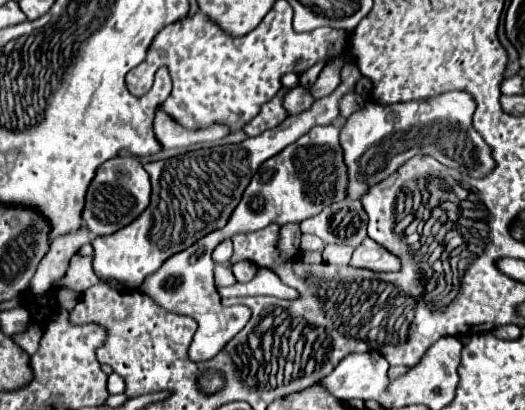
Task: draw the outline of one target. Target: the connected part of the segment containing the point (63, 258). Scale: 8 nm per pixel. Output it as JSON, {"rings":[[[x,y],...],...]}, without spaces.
{"rings":[[[79,228],[79,232],[71,232],[65,236],[59,236],[51,242],[49,252],[41,260],[29,290],[35,294],[45,294],[55,282],[59,282],[65,276],[65,270],[69,268],[69,260],[83,244],[89,242],[89,230]]]}

